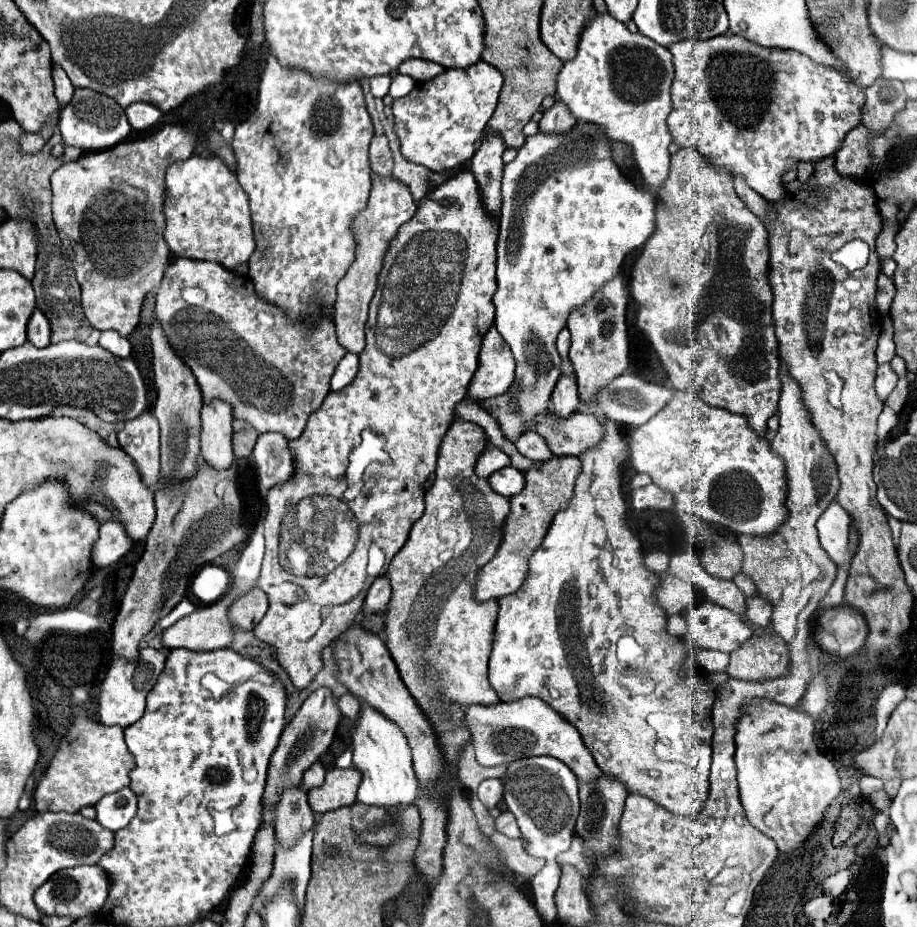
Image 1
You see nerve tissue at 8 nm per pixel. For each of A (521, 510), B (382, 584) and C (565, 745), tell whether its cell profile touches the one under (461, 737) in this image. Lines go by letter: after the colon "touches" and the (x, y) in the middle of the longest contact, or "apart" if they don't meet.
A: touches (489, 560)
B: touches (391, 591)
C: touches (463, 715)

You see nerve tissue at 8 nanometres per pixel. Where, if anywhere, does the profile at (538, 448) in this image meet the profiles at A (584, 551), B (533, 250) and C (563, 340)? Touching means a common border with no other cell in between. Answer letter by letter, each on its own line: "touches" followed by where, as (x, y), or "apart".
A: apart
B: touches (520, 435)
C: apart

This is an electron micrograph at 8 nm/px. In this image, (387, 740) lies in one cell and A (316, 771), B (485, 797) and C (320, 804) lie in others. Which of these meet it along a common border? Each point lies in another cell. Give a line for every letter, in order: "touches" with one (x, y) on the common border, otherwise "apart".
A: apart
B: apart
C: touches (359, 782)

